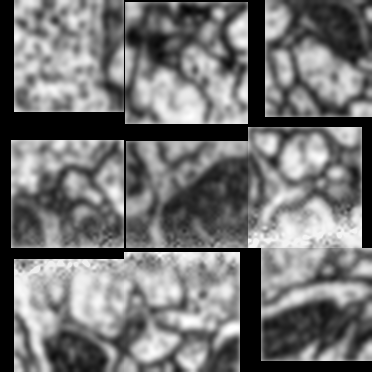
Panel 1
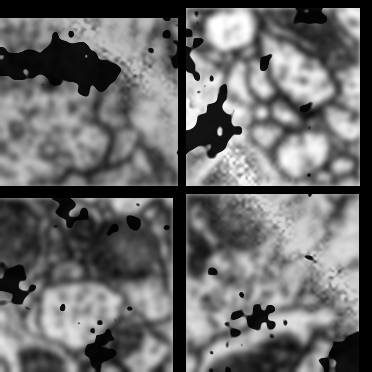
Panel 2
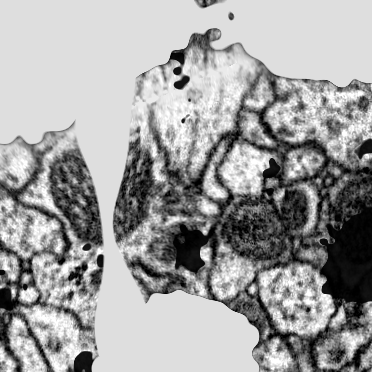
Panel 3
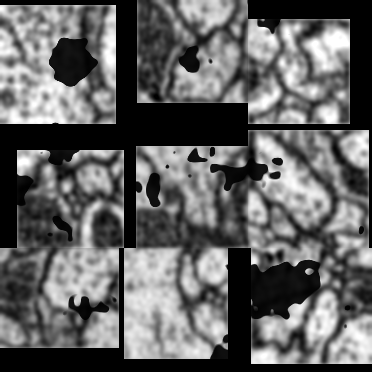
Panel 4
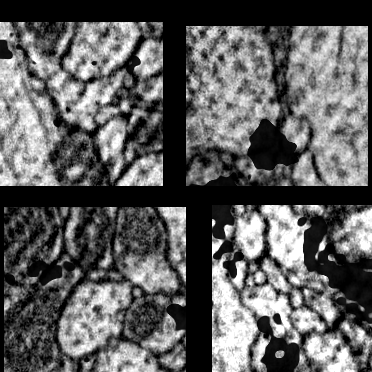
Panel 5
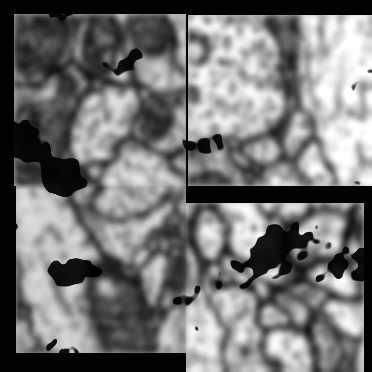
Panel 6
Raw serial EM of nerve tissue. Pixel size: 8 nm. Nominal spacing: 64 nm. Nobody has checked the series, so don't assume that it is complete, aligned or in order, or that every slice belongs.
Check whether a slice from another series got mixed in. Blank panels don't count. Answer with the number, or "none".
none

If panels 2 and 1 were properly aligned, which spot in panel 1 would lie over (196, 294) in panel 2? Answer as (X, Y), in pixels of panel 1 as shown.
(205, 280)

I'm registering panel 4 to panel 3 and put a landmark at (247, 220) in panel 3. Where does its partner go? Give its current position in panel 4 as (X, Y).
(151, 239)

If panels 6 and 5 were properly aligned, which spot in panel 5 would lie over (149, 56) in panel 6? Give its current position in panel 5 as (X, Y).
(140, 248)

